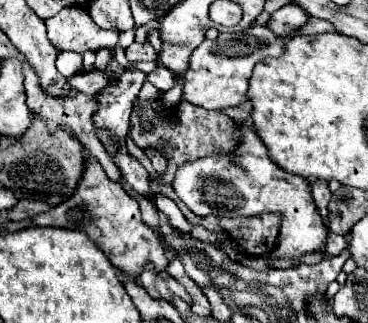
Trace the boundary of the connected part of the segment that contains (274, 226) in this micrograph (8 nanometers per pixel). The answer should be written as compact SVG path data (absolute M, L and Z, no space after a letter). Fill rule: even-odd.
M188 207L180 211L192 225L202 225L212 233L218 233L218 231L228 233L228 237L236 241L246 255L266 257L276 245L276 237L280 229L278 215L260 215L252 219L218 219L210 215L200 219L200 217L194 217L192 211L188 211Z

